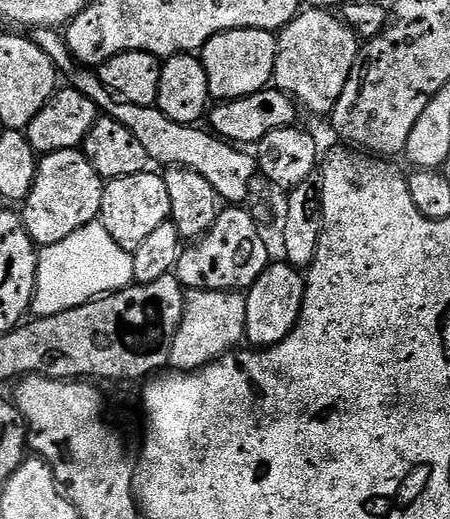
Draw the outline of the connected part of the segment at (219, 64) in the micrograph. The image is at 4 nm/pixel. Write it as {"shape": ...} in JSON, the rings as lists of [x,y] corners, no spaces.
{"shape":[[[235,29],[213,35],[199,51],[200,61],[207,73],[210,96],[217,101],[228,101],[266,90],[273,77],[276,56],[277,35],[272,31]]]}

